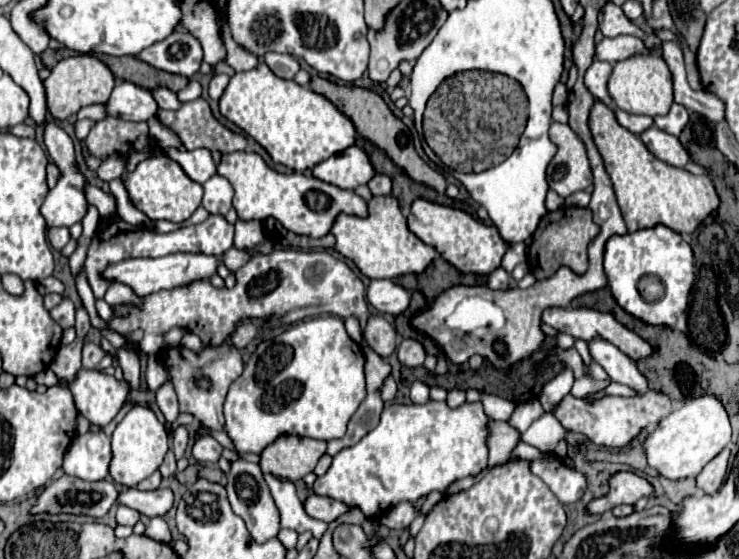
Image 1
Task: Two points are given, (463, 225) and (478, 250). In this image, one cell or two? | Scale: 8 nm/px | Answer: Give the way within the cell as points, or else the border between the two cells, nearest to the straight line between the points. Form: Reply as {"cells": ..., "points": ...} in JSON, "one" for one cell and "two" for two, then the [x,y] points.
{"cells":"one","points":[[465,240]]}

